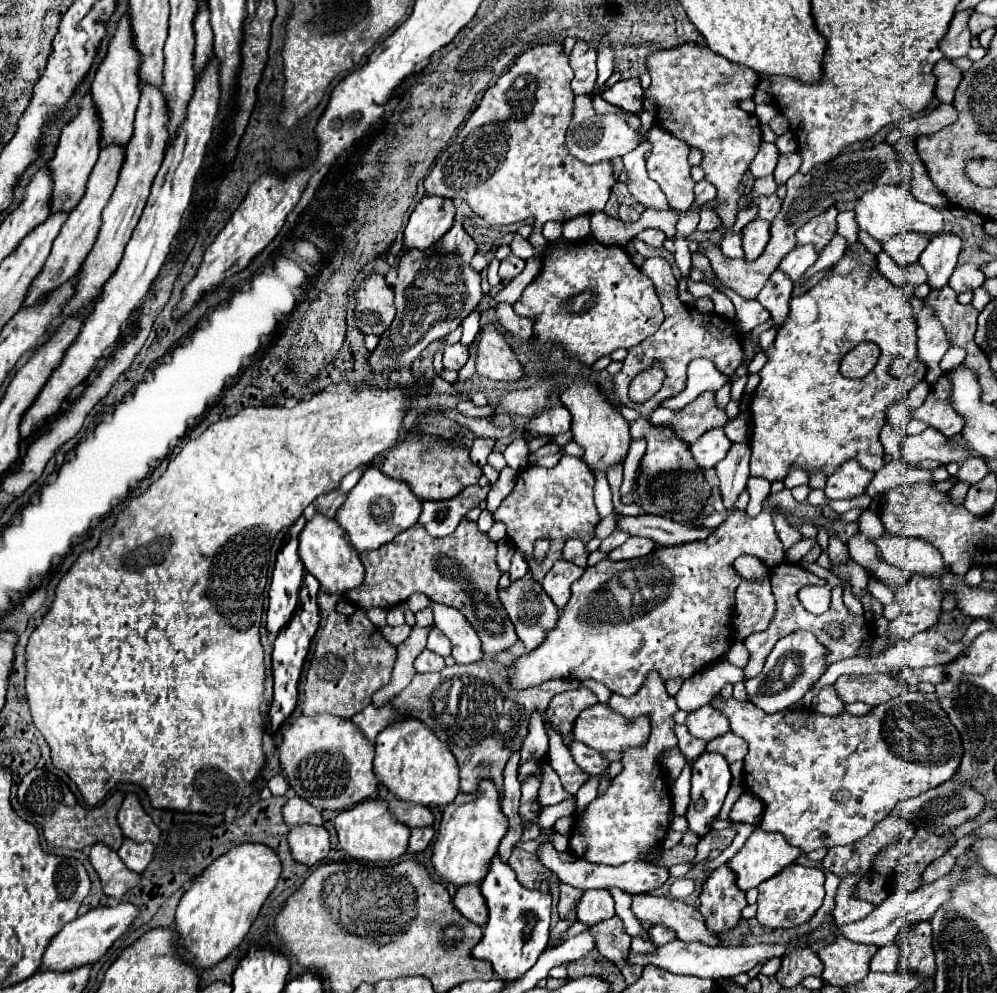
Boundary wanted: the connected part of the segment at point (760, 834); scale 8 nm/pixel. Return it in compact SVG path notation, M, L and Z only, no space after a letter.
M756 828L726 866L736 874L736 886L746 892L778 874L800 854L802 852L796 850L796 846L790 846L782 834Z

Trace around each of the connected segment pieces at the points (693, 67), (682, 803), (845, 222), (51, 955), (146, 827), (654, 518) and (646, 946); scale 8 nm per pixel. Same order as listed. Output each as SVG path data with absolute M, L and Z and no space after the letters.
M686 42L674 48L656 50L646 58L646 70L652 78L646 94L656 106L656 126L668 130L672 136L702 152L702 168L706 180L718 190L718 200L722 202L716 210L726 228L726 236L720 244L724 258L742 258L740 234L732 234L730 228L736 220L736 208L740 194L736 186L740 184L750 160L762 142L760 122L752 114L744 112L738 104L740 100L752 98L758 86L756 72L748 66L730 62L728 58L712 52L708 44Z
M686 762L682 774L678 776L678 780L672 786L672 806L674 806L674 814L684 814L684 810L688 808L688 794L690 794L690 768L692 762Z
M844 210L838 214L838 234L848 240L848 246L858 240L858 224L854 220L854 210Z
M120 902L114 908L108 908L108 906L94 908L82 916L78 916L76 920L64 924L64 928L46 946L38 972L72 972L82 966L94 964L96 960L100 960L104 956L104 952L114 944L114 940L118 940L126 932L126 928L136 918L136 914L138 914L136 906Z
M136 792L126 794L122 808L118 812L118 824L126 838L132 838L134 842L158 844L160 830L152 822L152 818L146 814L146 810L142 808L142 802Z
M618 514L616 530L628 532L630 536L650 538L662 546L704 540L712 534L712 528L694 528L688 524L678 524L678 522L658 516L658 514L640 514L640 516Z
M632 938L632 952L648 954L648 952L656 952L656 946L654 946L654 942L646 942L642 938Z

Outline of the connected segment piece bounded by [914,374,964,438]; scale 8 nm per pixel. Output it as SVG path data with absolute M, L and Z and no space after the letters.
M942 374L938 382L930 386L930 394L924 400L924 404L918 410L914 410L914 418L940 430L948 438L960 434L964 428L964 418L960 418L960 414L952 408L948 400L950 396L952 396L952 382L946 374Z

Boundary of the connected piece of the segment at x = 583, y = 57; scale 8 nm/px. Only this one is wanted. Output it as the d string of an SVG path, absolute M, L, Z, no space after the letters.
M576 42L574 50L570 54L570 66L574 70L572 80L572 92L576 96L588 94L594 88L596 82L596 52L586 42Z

